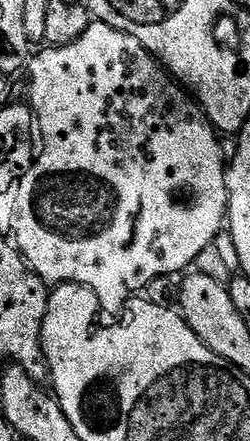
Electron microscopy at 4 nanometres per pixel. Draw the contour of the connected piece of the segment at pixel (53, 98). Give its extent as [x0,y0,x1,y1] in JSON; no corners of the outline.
[18,20,230,308]

